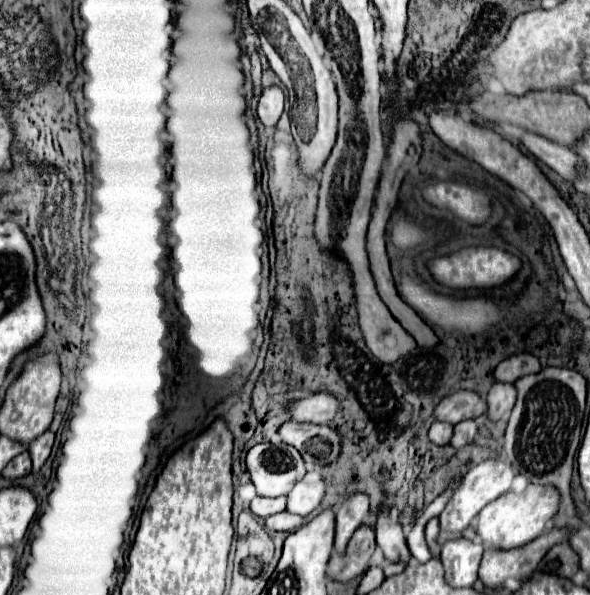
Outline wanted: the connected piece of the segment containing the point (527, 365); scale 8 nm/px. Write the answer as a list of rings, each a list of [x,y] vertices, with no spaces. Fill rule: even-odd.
[[[516,355],[516,357],[508,357],[494,369],[494,381],[496,383],[514,383],[516,379],[520,379],[524,375],[538,373],[538,371],[540,371],[540,363],[536,357]]]

